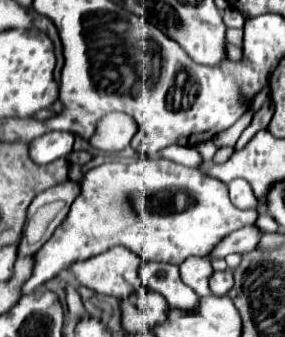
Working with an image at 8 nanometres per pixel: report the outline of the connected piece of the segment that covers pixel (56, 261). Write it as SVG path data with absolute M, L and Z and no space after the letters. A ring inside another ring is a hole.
M139 158L133 162L107 162L91 168L83 182L81 192L71 204L69 216L53 232L53 236L35 254L33 274L21 286L21 294L31 294L59 272L67 270L77 260L87 260L113 246L125 246L137 252L143 260L181 264L189 256L207 256L211 248L233 230L239 230L257 220L257 210L237 210L229 200L229 188L225 182L215 182L195 168L185 168L165 158Z

